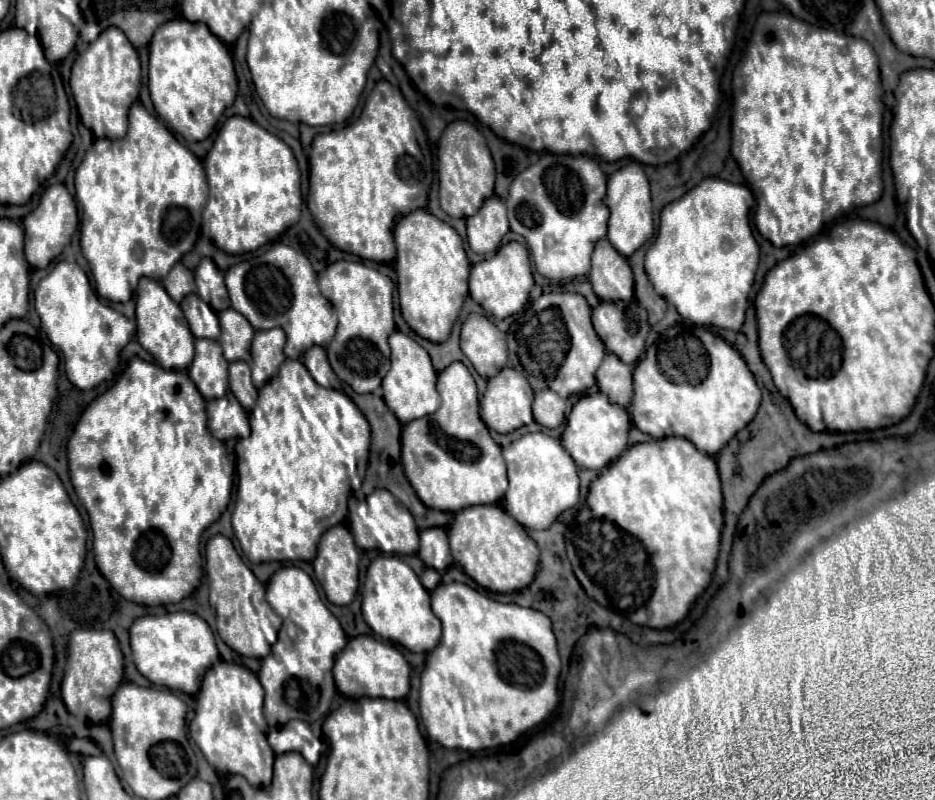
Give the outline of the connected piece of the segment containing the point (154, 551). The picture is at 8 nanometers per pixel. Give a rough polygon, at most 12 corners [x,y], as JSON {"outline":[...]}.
{"outline":[[133,358],[69,474],[129,602],[199,586],[235,463],[187,372]]}

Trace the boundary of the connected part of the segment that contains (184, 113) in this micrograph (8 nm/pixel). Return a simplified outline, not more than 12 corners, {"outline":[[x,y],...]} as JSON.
{"outline":[[203,22],[149,44],[159,118],[205,140],[237,96],[231,52]]}

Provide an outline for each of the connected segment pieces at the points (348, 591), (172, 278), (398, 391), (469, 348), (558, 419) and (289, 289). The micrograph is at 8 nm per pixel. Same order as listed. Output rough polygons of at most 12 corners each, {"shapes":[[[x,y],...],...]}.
{"shapes":[[[347,526],[321,536],[313,560],[331,604],[351,604],[359,550]],[[181,262],[163,280],[167,294],[181,302],[197,290],[191,270]],[[403,332],[389,336],[383,400],[401,424],[439,406],[431,358]],[[469,314],[461,350],[483,378],[507,366],[507,333]],[[553,390],[535,394],[533,416],[545,428],[565,420],[565,400]],[[273,244],[225,274],[285,356],[327,348],[337,316],[303,252]]]}

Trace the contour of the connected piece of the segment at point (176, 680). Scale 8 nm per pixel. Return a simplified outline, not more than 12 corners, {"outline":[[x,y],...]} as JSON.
{"outline":[[191,612],[131,626],[137,670],[197,694],[219,660],[209,624]]}

